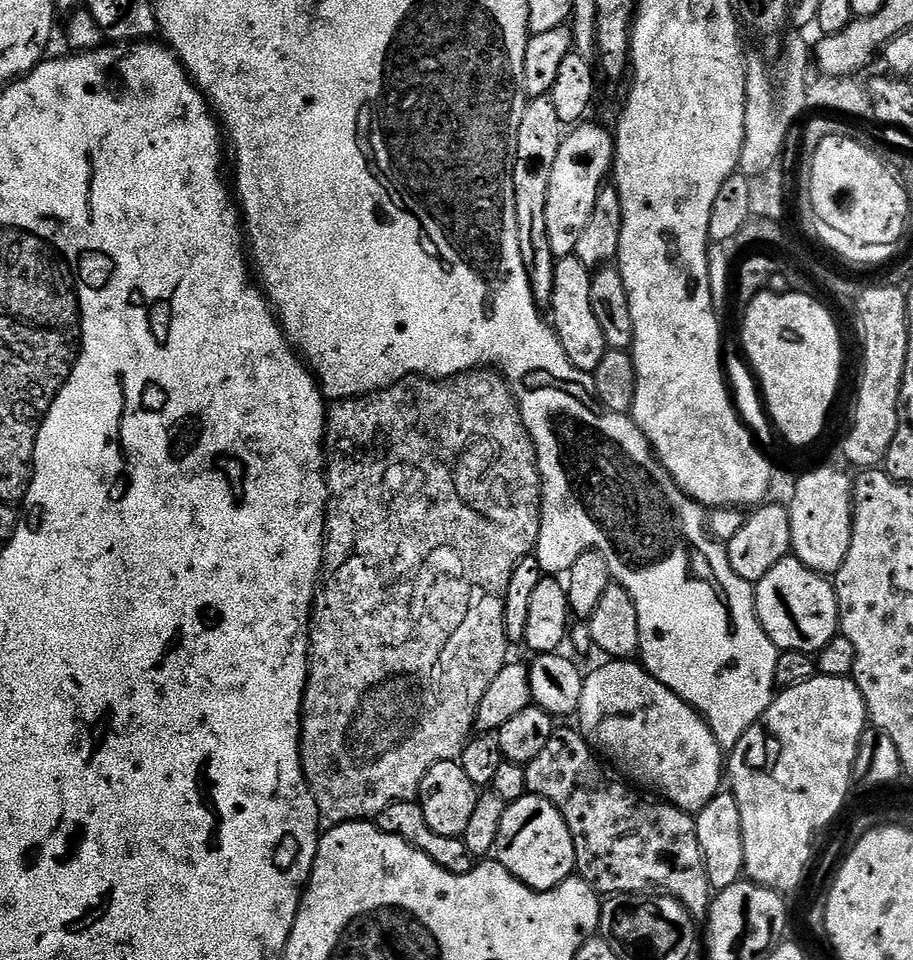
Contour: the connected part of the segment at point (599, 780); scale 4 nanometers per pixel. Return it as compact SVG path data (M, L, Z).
M557 735L550 742L546 742L546 750L542 750L542 754L538 754L538 758L534 758L534 762L530 762L526 766L526 771L529 777L536 778L536 776L540 776L538 795L542 797L543 800L549 800L549 802L560 811L562 818L566 822L566 826L570 830L570 838L574 842L576 872L578 873L579 879L588 883L595 892L604 898L616 898L612 896L640 896L643 892L661 892L664 896L673 896L673 898L681 904L679 907L683 909L685 913L688 911L692 916L700 916L700 918L707 917L708 906L714 893L712 888L708 885L708 875L704 870L704 860L696 838L695 819L689 818L683 812L677 812L676 809L667 802L647 804L644 800L635 800L635 798L623 788L623 786L625 787L623 783L620 783L621 785L611 784L611 782L608 781L607 774L600 769L600 767L602 767L601 761L597 759L592 749L584 743L583 739L575 739L576 740L571 740L568 736Z

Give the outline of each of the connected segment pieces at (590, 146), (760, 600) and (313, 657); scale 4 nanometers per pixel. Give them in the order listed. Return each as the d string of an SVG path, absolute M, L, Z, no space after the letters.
M585 123L576 126L563 137L554 158L554 170L550 170L550 182L546 194L546 234L553 257L571 256L576 251L578 234L586 226L588 216L601 188L605 187L612 170L614 136L604 128Z
M795 559L774 566L766 578L754 585L754 607L765 641L777 653L815 657L835 641L832 639L837 639L840 612L835 587L827 579L808 572Z
M482 370L453 376L447 380L429 380L427 378L409 378L399 384L374 392L370 396L361 396L355 400L336 402L327 409L326 427L324 430L324 471L328 482L328 506L326 509L326 535L324 538L324 567L322 583L319 585L316 598L312 602L310 623L308 626L308 685L304 691L304 711L300 725L300 767L302 780L310 791L311 799L316 801L316 809L329 825L347 824L354 820L371 821L392 804L412 802L417 799L422 778L436 764L459 761L464 753L464 745L468 743L474 732L478 702L482 702L482 694L490 687L490 682L498 678L498 674L509 663L508 647L510 641L504 632L504 595L510 586L510 578L514 570L527 558L533 555L540 533L540 471L536 469L536 451L528 439L528 432L520 421L516 403L508 391L508 385L499 375Z

